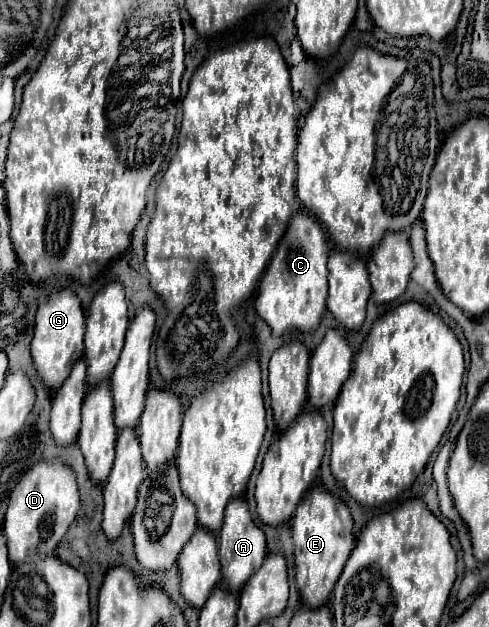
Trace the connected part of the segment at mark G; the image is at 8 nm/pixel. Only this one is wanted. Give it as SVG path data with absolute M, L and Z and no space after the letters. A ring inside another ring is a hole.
M69 288L49 296L47 302L39 306L35 336L31 342L31 358L39 378L51 392L55 392L65 382L73 364L79 362L79 358L83 356L83 334L85 334L85 314L81 310L79 298Z

